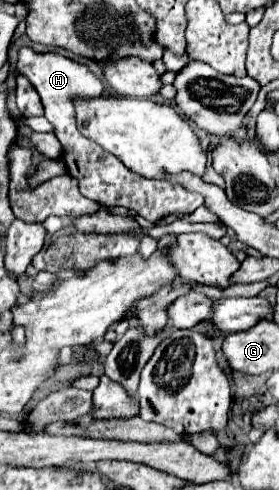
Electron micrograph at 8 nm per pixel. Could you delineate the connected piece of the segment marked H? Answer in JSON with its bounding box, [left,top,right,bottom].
[17,47,203,221]

